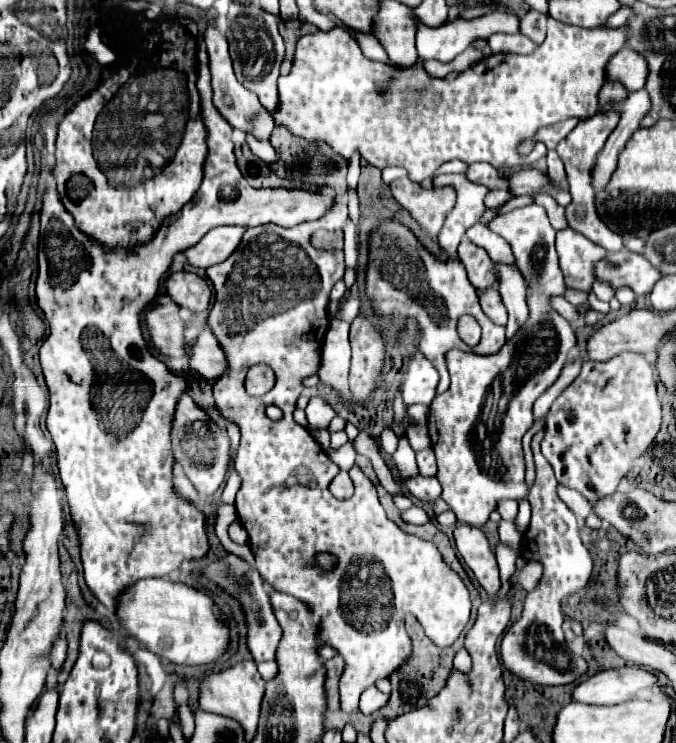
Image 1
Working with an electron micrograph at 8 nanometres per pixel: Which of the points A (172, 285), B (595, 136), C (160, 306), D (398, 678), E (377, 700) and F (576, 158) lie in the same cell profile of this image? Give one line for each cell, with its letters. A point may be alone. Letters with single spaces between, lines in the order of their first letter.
A
B F
C
D
E

